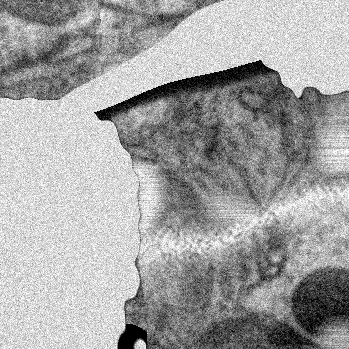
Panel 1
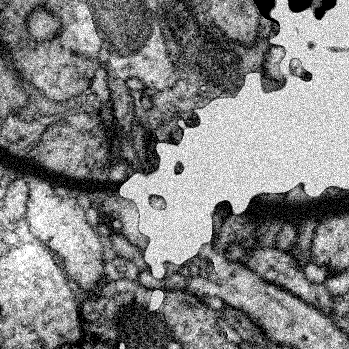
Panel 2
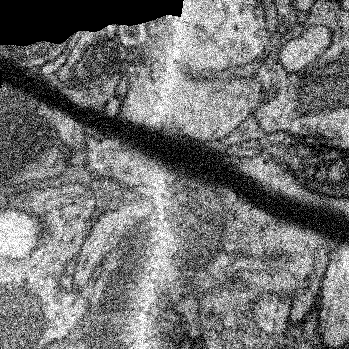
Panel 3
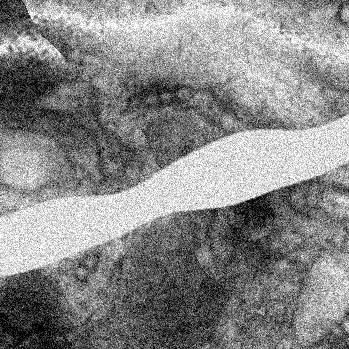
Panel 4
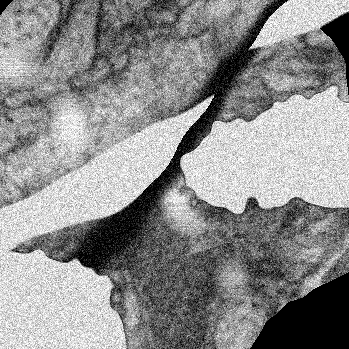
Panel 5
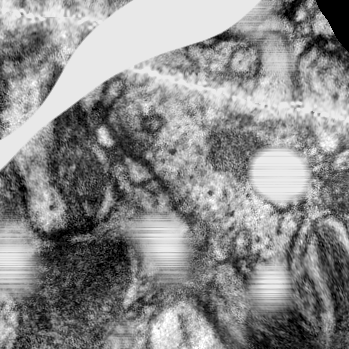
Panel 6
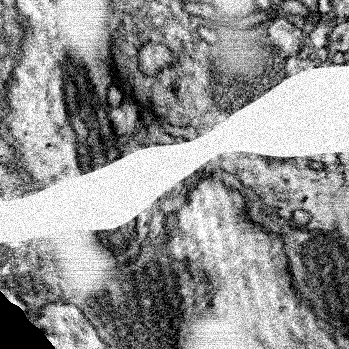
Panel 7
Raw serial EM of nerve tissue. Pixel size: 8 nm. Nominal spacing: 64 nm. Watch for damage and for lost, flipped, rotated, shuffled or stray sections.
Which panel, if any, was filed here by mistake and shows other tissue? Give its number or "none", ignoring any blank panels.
none

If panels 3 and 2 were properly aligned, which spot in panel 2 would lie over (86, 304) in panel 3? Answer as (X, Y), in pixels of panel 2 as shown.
(157, 84)

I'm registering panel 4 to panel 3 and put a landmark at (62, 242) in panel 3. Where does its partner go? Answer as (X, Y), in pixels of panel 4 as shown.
(67, 183)

